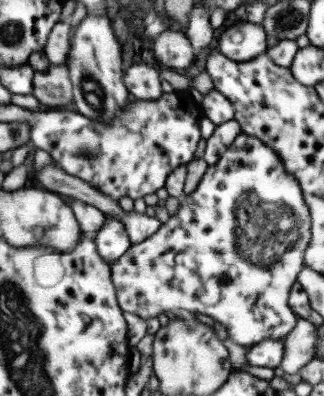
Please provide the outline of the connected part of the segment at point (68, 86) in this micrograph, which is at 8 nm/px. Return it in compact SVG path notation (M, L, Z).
M50 65L46 70L37 71L35 77L36 92L33 95L46 106L65 106L75 101L75 87L68 65Z

